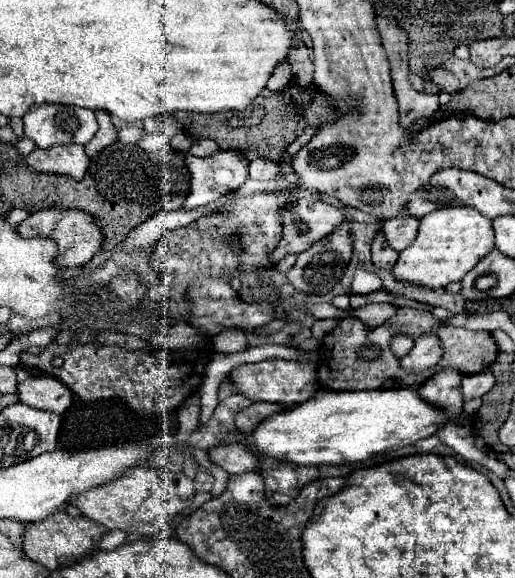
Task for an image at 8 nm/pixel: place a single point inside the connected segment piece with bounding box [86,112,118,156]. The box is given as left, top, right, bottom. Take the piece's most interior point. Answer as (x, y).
(107, 134)

